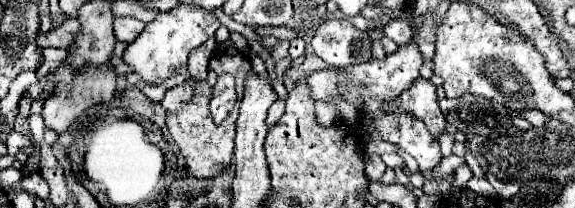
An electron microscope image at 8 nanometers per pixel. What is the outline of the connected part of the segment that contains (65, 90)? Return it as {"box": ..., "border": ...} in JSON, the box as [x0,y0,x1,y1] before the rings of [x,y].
{"box":[42,64,116,134],"border":[[[88,64],[88,66],[80,68],[80,74],[76,74],[76,78],[70,84],[56,86],[56,92],[44,102],[42,118],[44,118],[46,126],[50,126],[54,132],[62,134],[90,106],[110,102],[114,98],[114,92],[116,92],[116,72],[114,72],[114,66],[112,64],[108,64],[108,66],[106,64],[102,64],[102,66]]]}

